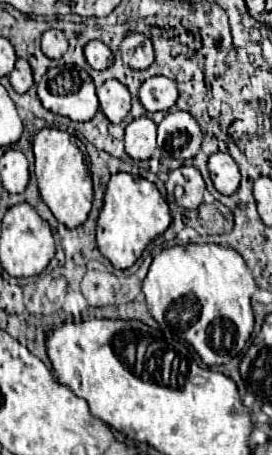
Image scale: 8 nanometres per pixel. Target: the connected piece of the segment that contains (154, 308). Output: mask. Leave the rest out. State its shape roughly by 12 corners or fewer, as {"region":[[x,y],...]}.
{"region":[[220,244],[164,248],[152,318],[208,366],[244,350],[252,270]]}

